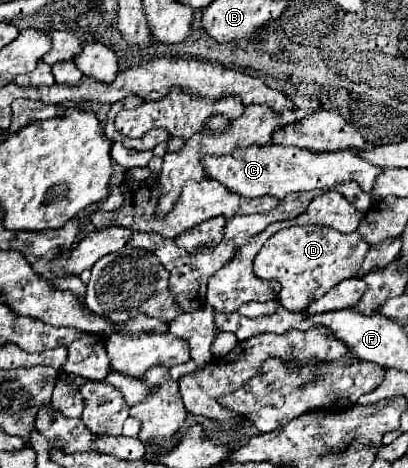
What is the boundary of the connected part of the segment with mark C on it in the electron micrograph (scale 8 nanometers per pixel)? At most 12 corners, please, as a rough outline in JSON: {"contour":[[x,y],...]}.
{"contour":[[246,146],[204,156],[204,172],[240,196],[276,196],[356,180],[380,168],[346,152]]}

